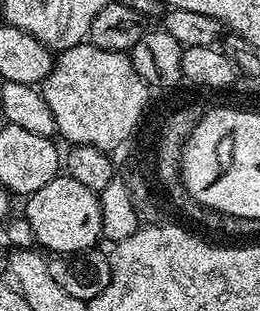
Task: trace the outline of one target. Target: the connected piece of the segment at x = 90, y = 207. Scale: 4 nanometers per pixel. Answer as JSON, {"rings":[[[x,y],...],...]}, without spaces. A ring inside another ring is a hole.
{"rings":[[[59,173],[55,179],[48,181],[48,185],[44,185],[44,189],[36,189],[36,193],[29,195],[25,203],[24,218],[31,226],[33,242],[39,248],[47,247],[48,250],[54,251],[50,253],[60,256],[73,255],[75,251],[88,251],[99,246],[98,241],[103,238],[101,201],[95,188],[89,187],[85,182],[81,183],[68,174]]]}

